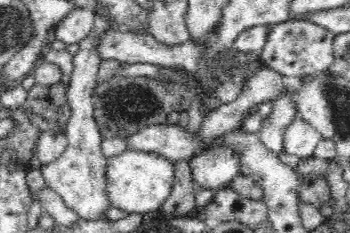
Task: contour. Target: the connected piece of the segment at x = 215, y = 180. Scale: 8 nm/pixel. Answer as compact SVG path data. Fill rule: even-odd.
M227 146L210 148L205 153L191 158L191 176L201 189L223 189L240 175L240 154Z

